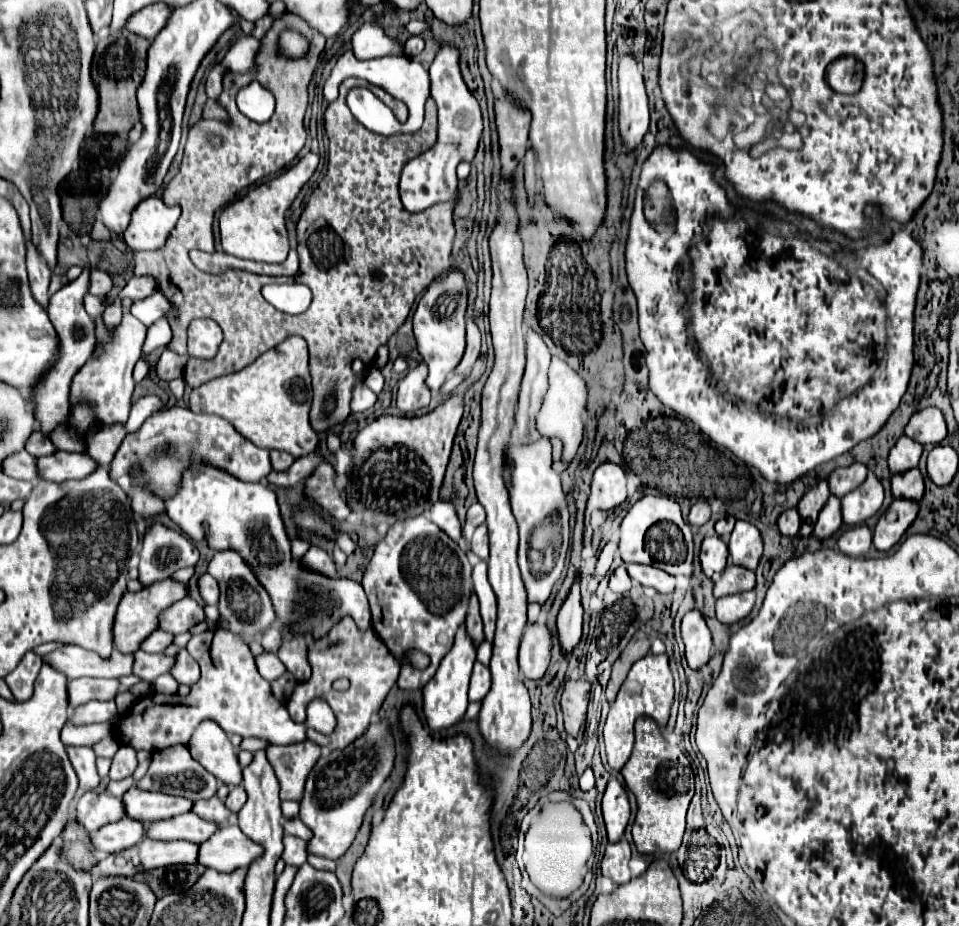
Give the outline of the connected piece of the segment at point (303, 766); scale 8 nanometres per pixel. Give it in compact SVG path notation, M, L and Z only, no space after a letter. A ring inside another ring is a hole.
M299 742L289 746L269 746L267 760L271 762L281 786L281 800L301 800L305 778L321 756L321 746L315 742Z

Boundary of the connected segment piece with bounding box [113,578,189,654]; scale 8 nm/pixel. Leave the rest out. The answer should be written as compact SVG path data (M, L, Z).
M173 578L153 582L151 586L139 590L139 592L127 592L121 598L121 604L119 604L117 616L115 616L115 624L113 624L113 638L115 638L117 650L121 650L123 654L137 652L141 642L151 632L159 630L159 614L163 610L167 610L167 606L171 606L171 602L179 602L179 598L185 598L185 596L189 596L189 584L173 580Z

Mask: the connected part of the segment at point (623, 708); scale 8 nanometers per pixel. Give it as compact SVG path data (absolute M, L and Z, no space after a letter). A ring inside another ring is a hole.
M649 652L645 658L637 660L631 666L631 670L617 694L617 700L609 708L605 728L603 728L607 762L613 770L621 770L623 764L631 756L635 742L634 724L639 716L651 716L659 724L659 728L665 728L665 724L669 720L669 710L673 704L673 694L675 694L673 674L669 670L667 654L651 654Z

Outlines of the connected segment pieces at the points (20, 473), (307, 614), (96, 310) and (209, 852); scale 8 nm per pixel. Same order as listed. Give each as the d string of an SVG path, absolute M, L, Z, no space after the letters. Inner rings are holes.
M25 450L7 458L3 462L3 470L5 470L5 474L11 474L11 478L17 478L17 480L35 482L37 478L41 478L39 468L37 468L37 458L27 454Z
M193 460L183 470L175 496L167 496L165 508L169 518L191 540L207 540L213 550L235 550L255 572L259 582L263 582L281 624L289 628L291 634L301 632L321 638L345 614L353 616L361 630L371 626L371 612L361 584L349 578L331 580L303 570L301 562L293 562L291 542L277 510L275 492L267 484L243 482L225 470Z
M87 294L85 296L85 310L93 316L93 318L101 318L107 310L107 304L105 304L105 298L99 298L99 296L93 296L93 294Z
M227 824L207 842L199 844L197 862L219 872L233 872L237 868L247 868L255 858L259 858L259 854L263 854L263 846L249 842L237 824Z

